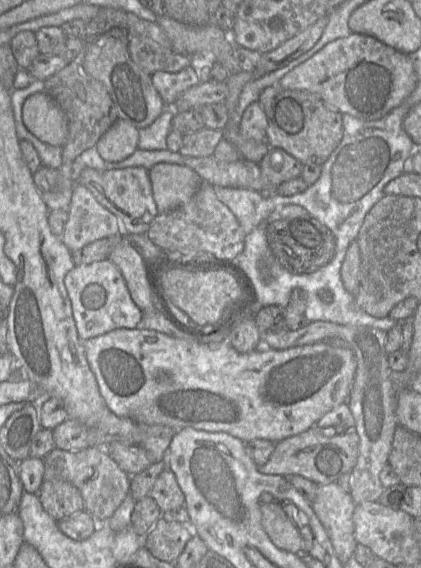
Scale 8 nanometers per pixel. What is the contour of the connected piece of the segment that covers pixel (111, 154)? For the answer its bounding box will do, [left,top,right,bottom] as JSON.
[95,118,139,162]

